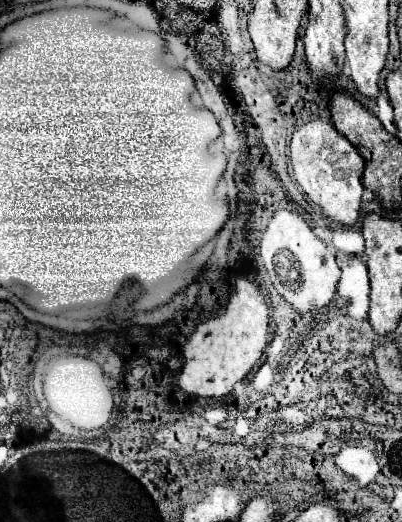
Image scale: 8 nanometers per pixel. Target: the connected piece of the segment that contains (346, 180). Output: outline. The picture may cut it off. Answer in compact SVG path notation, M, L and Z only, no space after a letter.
M313 120L293 132L291 144L291 166L297 184L303 192L323 208L323 212L339 224L353 226L359 220L361 210L361 174L365 160L353 148L353 144L341 136L331 122Z

